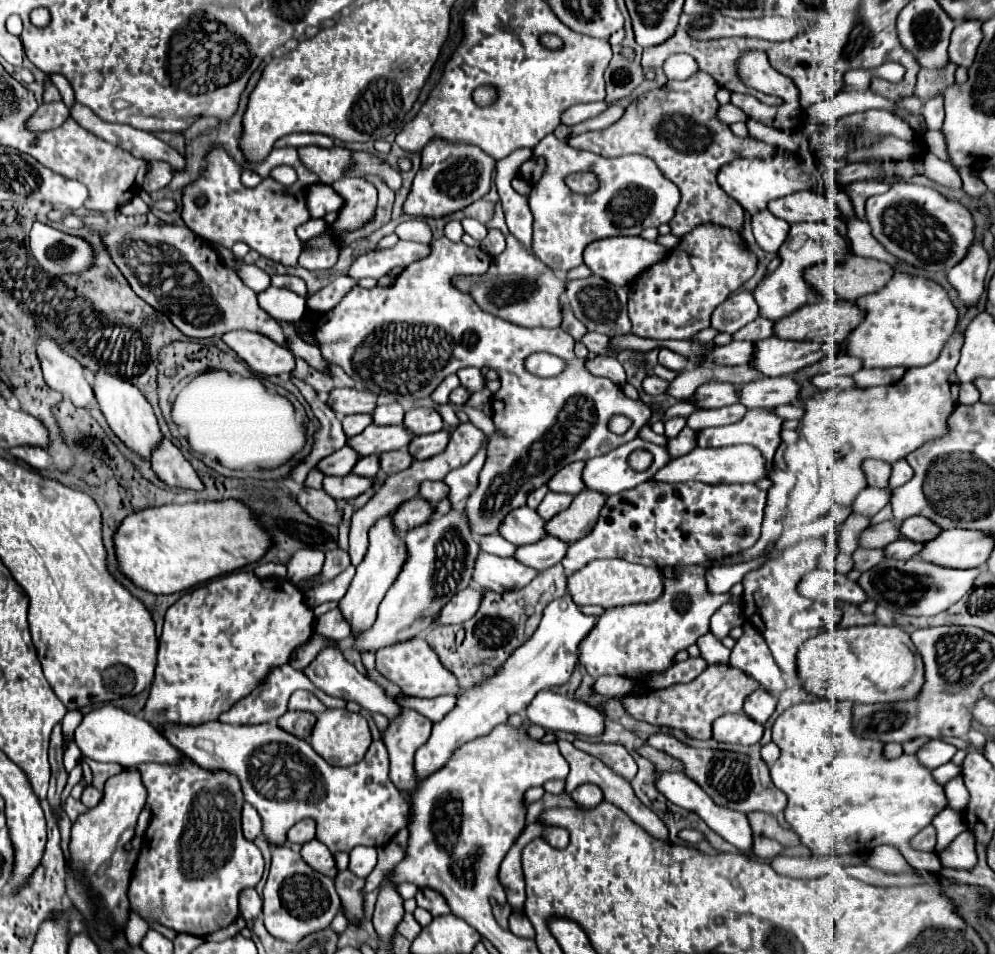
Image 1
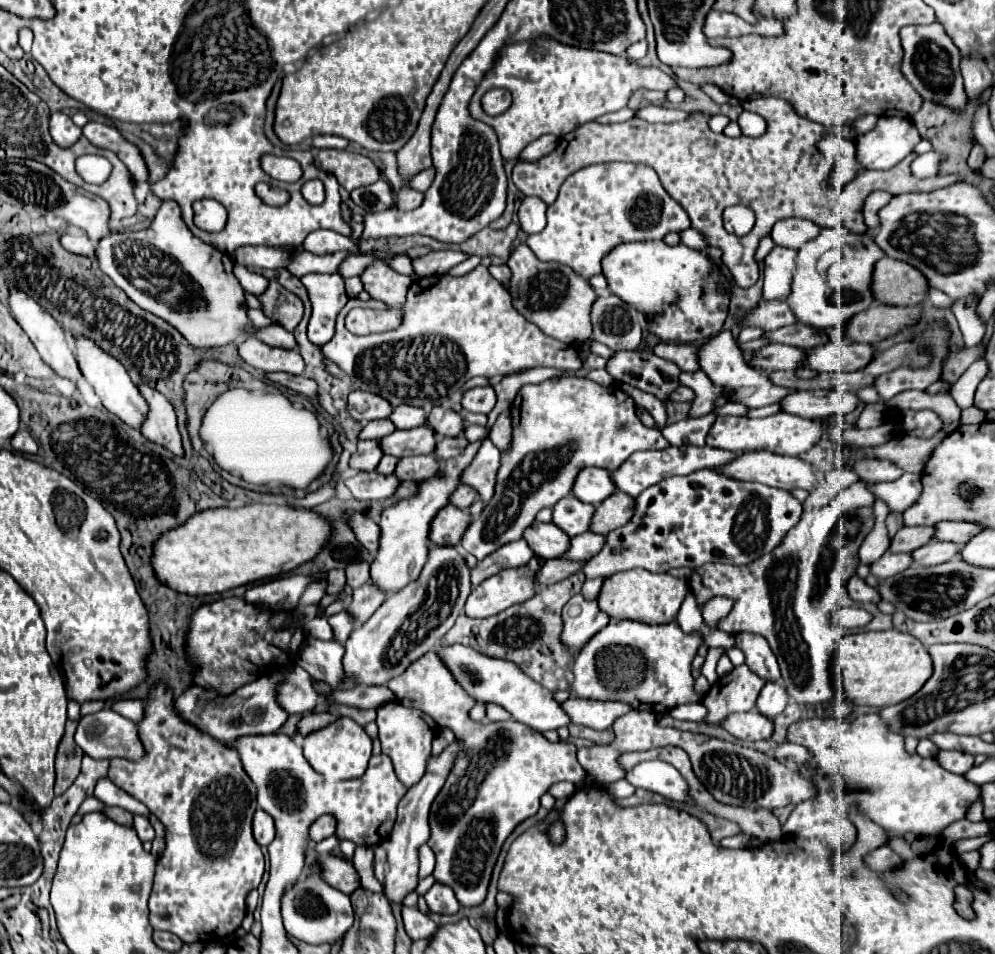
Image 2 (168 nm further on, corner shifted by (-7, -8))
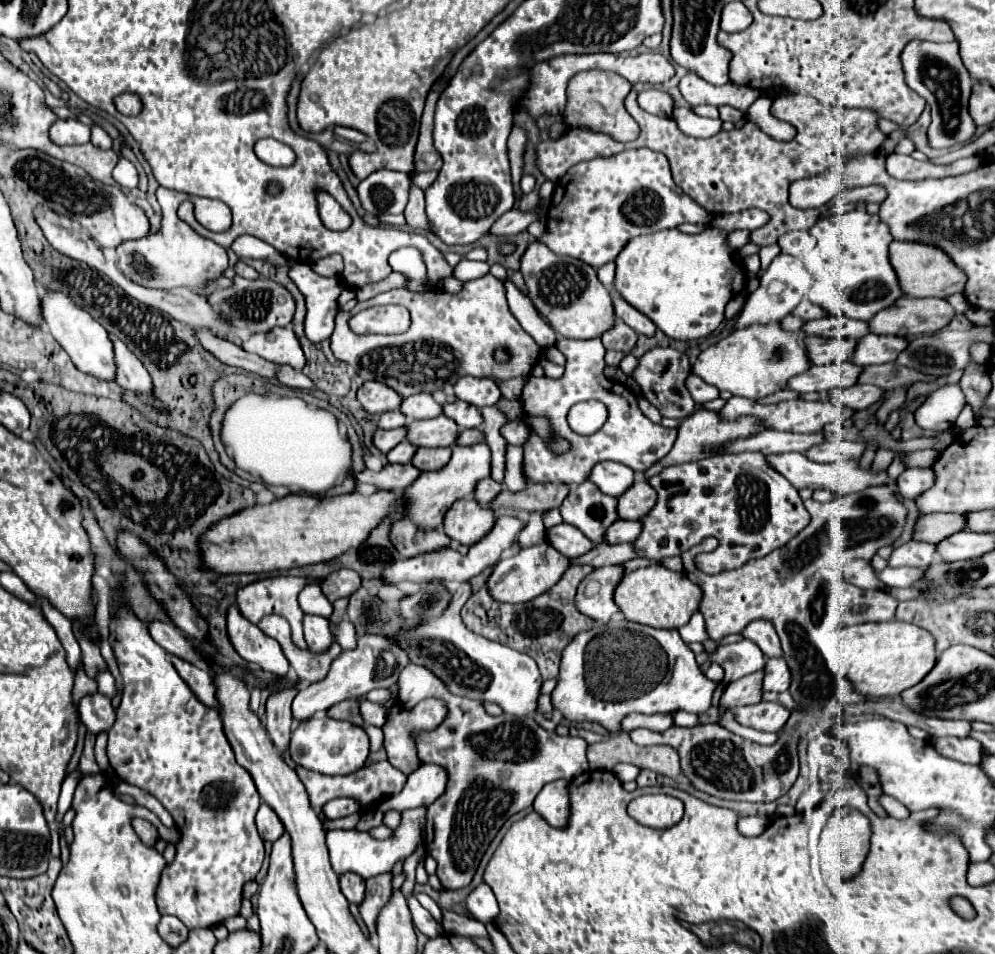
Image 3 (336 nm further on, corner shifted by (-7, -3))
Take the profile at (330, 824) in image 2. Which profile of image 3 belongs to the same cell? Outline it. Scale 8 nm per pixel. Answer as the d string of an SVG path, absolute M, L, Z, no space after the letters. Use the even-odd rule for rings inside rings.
M338 797L338 799L332 799L328 801L322 811L326 813L328 819L338 819L338 817L346 817L346 815L352 815L352 813L358 813L360 809L360 803L352 797Z

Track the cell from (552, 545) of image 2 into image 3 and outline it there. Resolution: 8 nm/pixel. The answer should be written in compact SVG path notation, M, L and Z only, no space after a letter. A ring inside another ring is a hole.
M568 523L556 525L556 529L548 529L546 537L568 559L576 559L576 557L588 553L590 549L594 549L594 543L584 533L580 533L580 529L576 529L574 525L568 525Z

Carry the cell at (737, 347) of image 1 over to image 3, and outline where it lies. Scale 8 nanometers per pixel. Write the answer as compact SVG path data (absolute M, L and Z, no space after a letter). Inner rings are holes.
M808 337L806 349L810 353L812 365L824 365L834 361L850 361L852 351L856 349L856 341L852 339L824 339L824 337Z

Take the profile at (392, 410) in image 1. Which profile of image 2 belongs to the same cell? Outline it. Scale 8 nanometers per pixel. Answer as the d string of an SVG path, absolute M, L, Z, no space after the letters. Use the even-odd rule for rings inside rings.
M398 406L392 410L390 420L396 428L400 430L408 430L408 428L416 428L420 424L426 422L426 414L420 408L412 408L412 406Z

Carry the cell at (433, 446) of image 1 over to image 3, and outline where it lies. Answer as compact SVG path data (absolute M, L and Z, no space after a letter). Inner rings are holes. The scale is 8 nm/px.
M464 429L460 431L460 437L458 437L458 445L476 445L482 441L484 441L484 433L480 429Z

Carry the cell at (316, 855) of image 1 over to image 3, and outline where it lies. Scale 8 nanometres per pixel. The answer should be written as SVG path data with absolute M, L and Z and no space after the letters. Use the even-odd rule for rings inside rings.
M344 873L340 877L340 887L342 887L342 893L344 897L354 903L354 905L360 905L364 901L364 891L366 891L366 883L360 875L356 873Z

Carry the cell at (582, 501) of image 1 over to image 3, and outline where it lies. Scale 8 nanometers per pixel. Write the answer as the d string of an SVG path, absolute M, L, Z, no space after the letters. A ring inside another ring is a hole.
M636 481L628 493L618 497L620 519L642 519L656 505L656 491L648 481Z

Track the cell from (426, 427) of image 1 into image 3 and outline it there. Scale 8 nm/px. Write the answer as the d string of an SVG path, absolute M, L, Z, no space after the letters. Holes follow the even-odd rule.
M458 399L454 403L446 403L444 405L444 415L454 419L460 429L480 427L484 423L482 413L480 413L478 407L470 405L470 403L464 403L464 401L458 401Z

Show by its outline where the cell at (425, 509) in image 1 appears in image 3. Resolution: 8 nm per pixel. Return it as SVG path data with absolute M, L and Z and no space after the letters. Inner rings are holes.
M460 499L456 501L446 517L444 517L444 531L452 541L458 541L462 545L474 545L484 535L490 533L490 529L496 523L496 515L490 507L482 507L476 499Z

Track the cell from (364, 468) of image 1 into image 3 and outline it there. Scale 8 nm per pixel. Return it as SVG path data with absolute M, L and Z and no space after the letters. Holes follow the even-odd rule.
M402 441L400 445L396 445L392 451L388 451L388 461L390 463L410 463L414 453L416 453L416 445L412 445L410 441Z

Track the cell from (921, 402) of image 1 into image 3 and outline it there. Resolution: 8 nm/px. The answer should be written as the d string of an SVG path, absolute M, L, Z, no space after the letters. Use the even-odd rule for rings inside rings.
M944 385L916 409L916 423L926 431L948 431L954 427L960 411L964 409L966 399L958 385Z

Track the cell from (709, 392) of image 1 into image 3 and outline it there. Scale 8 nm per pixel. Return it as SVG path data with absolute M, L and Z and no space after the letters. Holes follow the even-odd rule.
M830 363L830 365L812 365L808 371L792 377L788 389L798 393L808 391L828 391L828 389L846 389L858 383L862 373L860 365L852 363Z

